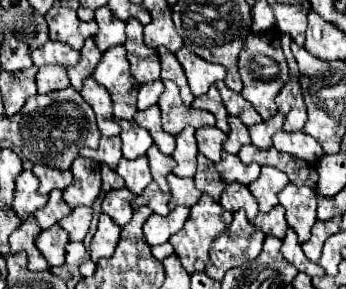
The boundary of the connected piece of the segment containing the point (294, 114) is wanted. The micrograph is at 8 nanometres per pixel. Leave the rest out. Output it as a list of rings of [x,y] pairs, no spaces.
[[[287,33],[281,35],[281,47],[285,51],[287,63],[289,63],[289,81],[285,83],[285,87],[279,91],[279,95],[275,97],[277,109],[281,115],[285,115],[285,131],[301,131],[307,119],[307,109],[303,103],[303,91],[301,91],[301,83],[299,83],[299,65],[297,59],[291,53],[291,37]]]

